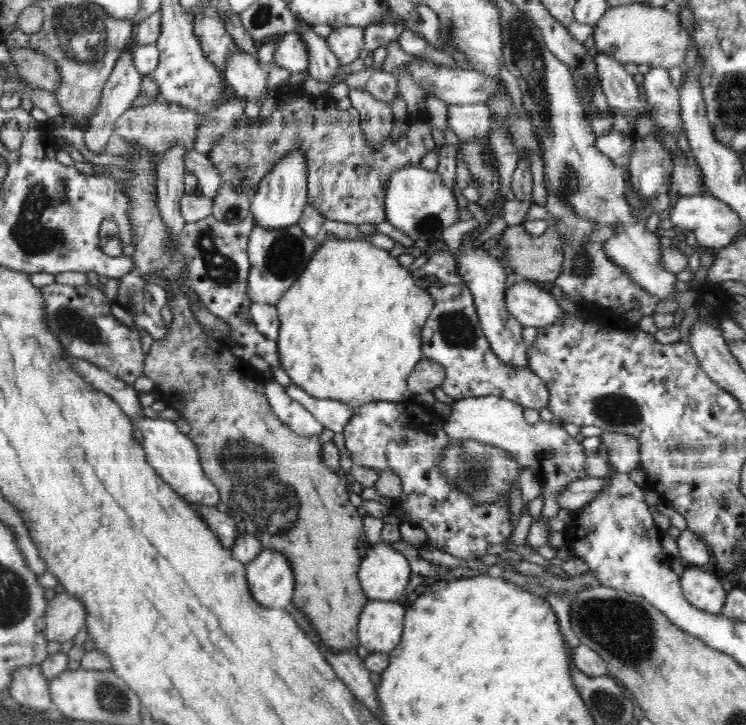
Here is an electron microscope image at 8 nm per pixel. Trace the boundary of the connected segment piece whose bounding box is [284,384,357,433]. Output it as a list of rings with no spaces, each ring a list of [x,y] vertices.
[[[294,384],[284,387],[284,389],[292,399],[310,411],[326,429],[333,430],[335,433],[343,432],[343,428],[357,411],[352,409],[348,403],[340,400],[314,398]]]

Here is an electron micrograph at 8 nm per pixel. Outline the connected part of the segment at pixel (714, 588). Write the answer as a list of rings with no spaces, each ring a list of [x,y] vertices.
[[[689,565],[680,575],[680,585],[692,606],[710,614],[721,614],[727,596],[714,573],[704,571],[698,565]]]

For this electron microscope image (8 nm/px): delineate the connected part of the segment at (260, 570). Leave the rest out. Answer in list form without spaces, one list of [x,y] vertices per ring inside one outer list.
[[[262,549],[246,564],[246,575],[249,591],[262,607],[289,608],[296,582],[284,553]]]

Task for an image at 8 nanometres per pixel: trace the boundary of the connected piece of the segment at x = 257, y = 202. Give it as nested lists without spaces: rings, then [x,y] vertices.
[[[301,151],[288,152],[274,164],[258,184],[258,190],[251,197],[251,211],[255,224],[268,230],[280,230],[294,226],[300,220],[304,207],[307,205],[307,166]]]

